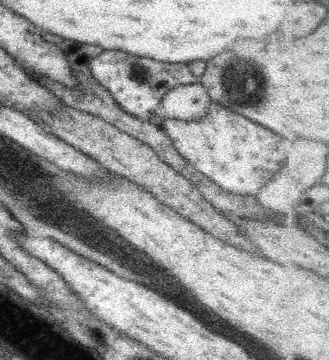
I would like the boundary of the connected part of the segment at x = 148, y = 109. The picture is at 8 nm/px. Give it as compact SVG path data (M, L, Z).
M121 51L100 52L88 67L92 78L111 95L119 108L142 121L160 113L160 100L175 85L193 84L198 80L187 68L187 63L164 63Z

